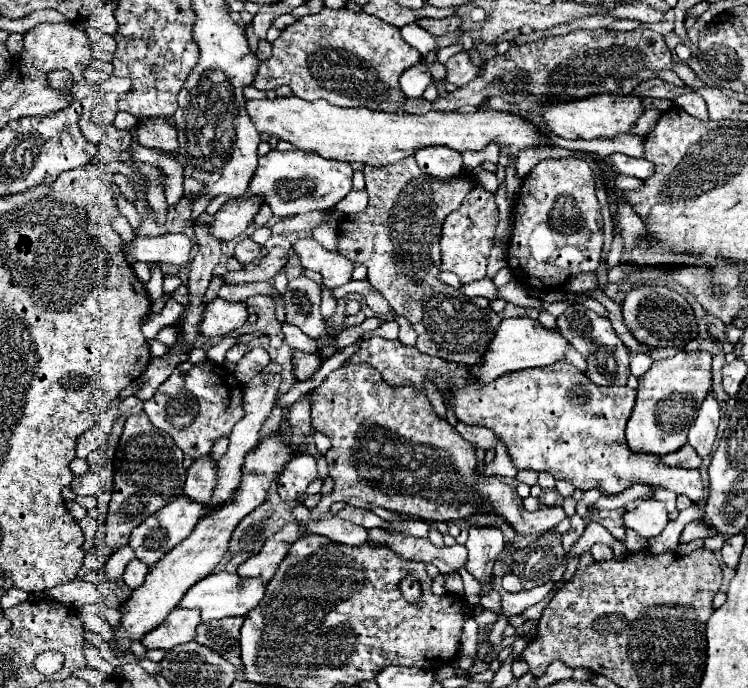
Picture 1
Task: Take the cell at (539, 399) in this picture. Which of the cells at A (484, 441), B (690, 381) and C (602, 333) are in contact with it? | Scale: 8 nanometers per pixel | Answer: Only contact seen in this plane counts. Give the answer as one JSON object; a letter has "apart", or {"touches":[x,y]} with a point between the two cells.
{"A":{"touches":[483,427]},"B":{"touches":[625,434]},"C":{"touches":[602,385]}}

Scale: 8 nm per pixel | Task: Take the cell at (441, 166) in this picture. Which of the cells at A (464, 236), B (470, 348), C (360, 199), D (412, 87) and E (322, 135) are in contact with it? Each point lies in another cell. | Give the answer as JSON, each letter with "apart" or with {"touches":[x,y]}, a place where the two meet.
{"A":"apart","B":{"touches":[432,175]},"C":"apart","D":"apart","E":{"touches":[438,145]}}

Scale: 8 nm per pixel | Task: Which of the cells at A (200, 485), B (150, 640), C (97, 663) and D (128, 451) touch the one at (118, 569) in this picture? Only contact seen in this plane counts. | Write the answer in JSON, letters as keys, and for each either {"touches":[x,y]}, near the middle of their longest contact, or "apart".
{"A":"apart","B":"apart","C":"apart","D":{"touches":[118,549]}}

